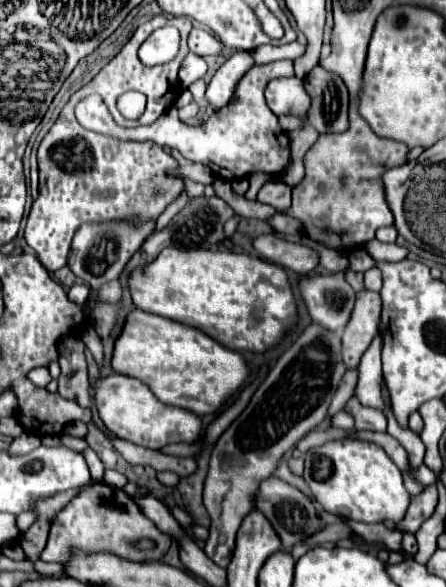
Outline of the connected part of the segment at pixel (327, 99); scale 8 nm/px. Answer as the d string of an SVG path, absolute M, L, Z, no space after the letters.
M315 66L307 78L307 94L311 96L311 124L319 134L345 132L347 130L347 106L349 94L337 74Z

